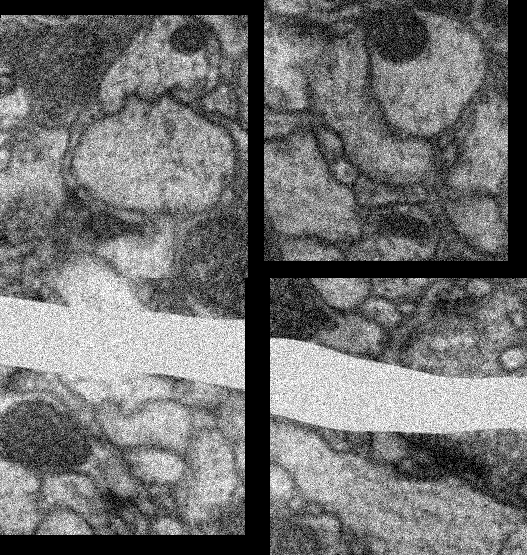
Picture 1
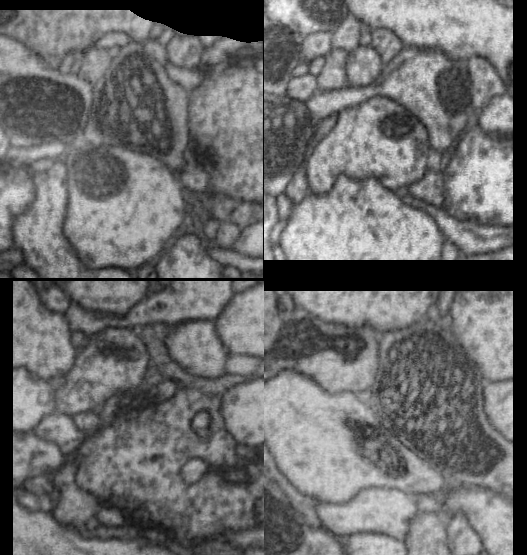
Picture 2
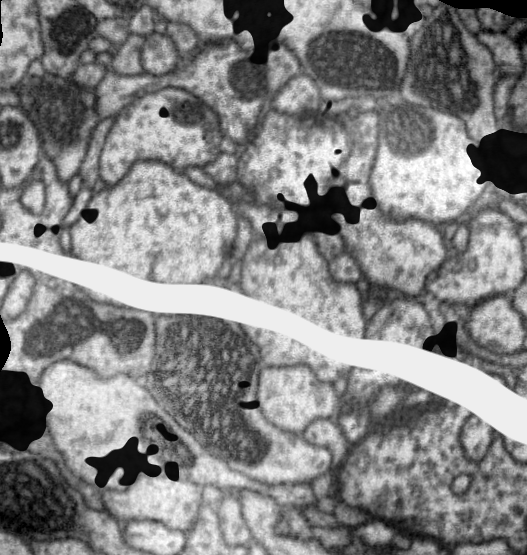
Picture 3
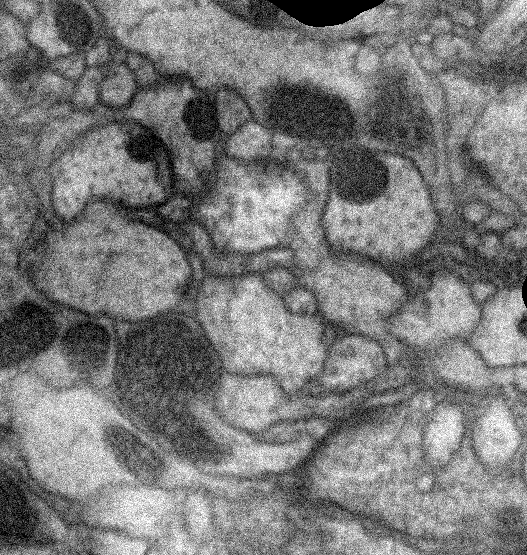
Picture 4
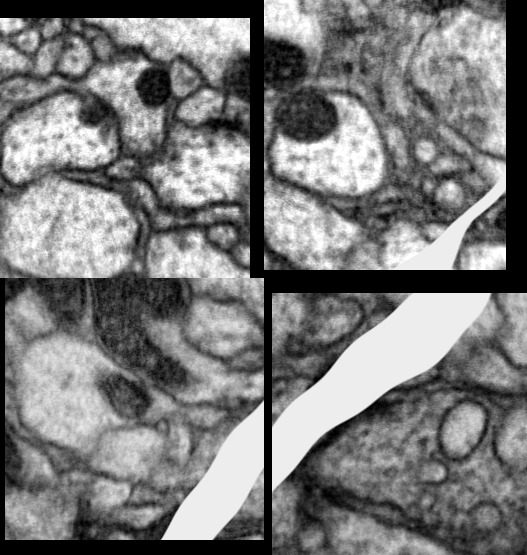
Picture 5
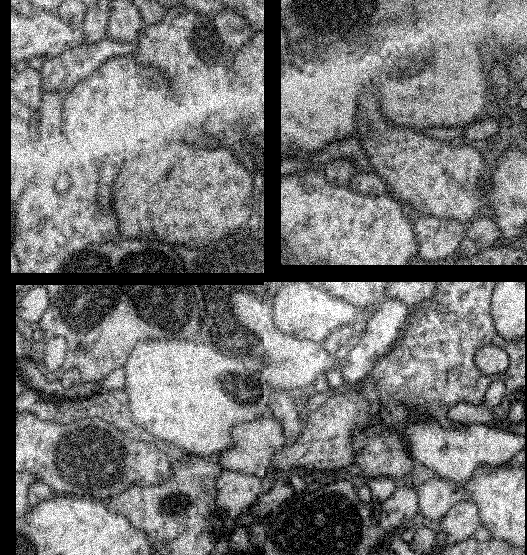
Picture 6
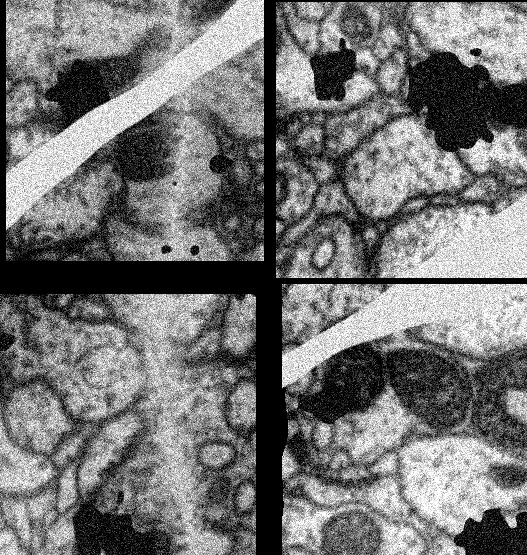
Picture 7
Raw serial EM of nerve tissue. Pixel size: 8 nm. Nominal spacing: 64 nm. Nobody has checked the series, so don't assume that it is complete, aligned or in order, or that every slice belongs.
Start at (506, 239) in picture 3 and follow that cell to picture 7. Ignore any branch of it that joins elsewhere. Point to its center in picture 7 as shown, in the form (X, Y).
(250, 308)

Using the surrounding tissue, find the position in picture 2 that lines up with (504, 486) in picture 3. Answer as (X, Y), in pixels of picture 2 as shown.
(232, 472)

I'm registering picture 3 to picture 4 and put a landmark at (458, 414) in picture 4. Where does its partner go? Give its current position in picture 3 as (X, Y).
(505, 378)

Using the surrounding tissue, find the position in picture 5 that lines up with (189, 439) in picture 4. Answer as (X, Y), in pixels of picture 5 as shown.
(169, 372)

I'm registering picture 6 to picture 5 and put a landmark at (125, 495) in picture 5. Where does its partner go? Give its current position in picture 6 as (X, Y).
(254, 486)

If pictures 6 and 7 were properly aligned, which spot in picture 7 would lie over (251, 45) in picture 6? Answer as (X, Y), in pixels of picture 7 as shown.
(10, 94)

